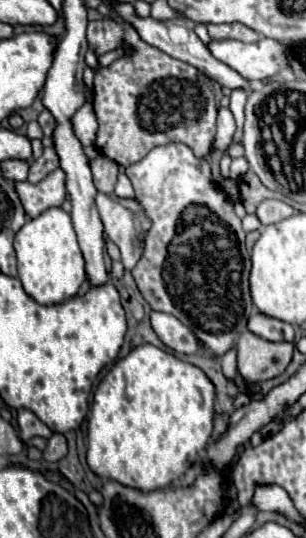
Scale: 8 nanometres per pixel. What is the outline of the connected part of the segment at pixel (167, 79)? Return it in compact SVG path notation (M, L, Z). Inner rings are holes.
M99 19L87 25L87 44L97 56L120 46L131 45L135 51L109 67L95 71L93 109L99 121L95 147L115 163L129 167L141 161L153 147L171 141L187 143L195 155L207 157L215 137L217 109L223 97L221 85L189 63L169 57L167 53L149 47L123 21Z

